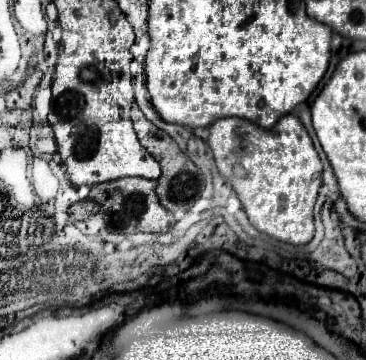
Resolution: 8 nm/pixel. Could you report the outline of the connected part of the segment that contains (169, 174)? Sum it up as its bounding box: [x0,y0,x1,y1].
[132,104,202,214]

